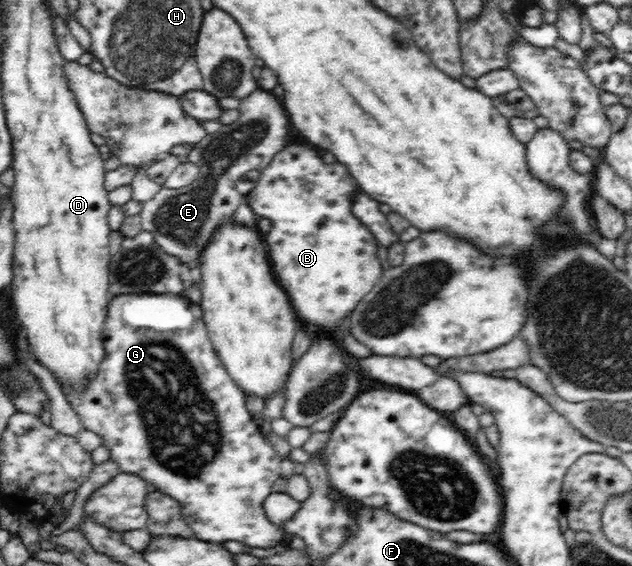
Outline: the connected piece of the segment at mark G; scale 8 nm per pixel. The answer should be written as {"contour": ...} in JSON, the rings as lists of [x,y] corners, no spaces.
{"contour":[[[127,294],[115,296],[107,308],[107,318],[102,332],[104,359],[99,365],[98,373],[89,382],[87,389],[75,391],[69,387],[61,386],[71,408],[81,418],[83,428],[99,434],[103,439],[102,446],[109,449],[110,460],[114,460],[120,472],[136,474],[157,487],[157,491],[174,498],[180,505],[182,515],[187,524],[192,528],[193,538],[205,542],[225,543],[228,540],[237,540],[250,547],[271,548],[272,546],[286,546],[289,548],[289,535],[275,526],[265,514],[263,502],[271,492],[272,486],[277,482],[281,473],[282,457],[275,452],[263,433],[259,432],[255,417],[245,407],[246,394],[231,379],[231,375],[224,368],[215,347],[210,341],[206,324],[203,321],[201,306],[193,304],[187,297],[179,294]]]}

